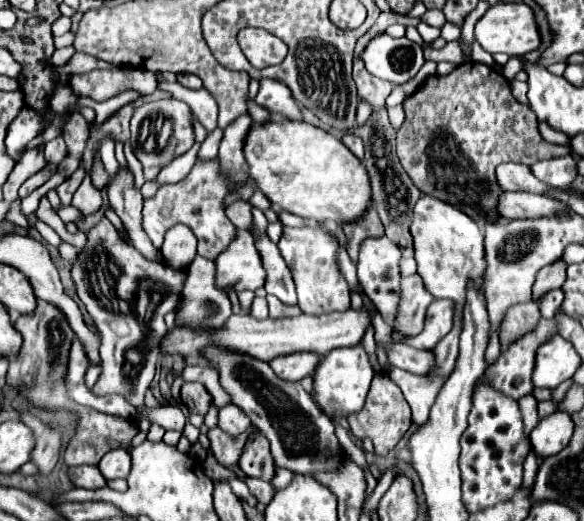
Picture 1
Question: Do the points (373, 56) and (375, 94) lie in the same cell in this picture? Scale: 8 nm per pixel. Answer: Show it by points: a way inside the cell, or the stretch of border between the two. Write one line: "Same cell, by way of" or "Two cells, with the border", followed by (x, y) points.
Two cells, with the border (360, 56), (363, 58), (369, 73), (372, 73), (379, 79), (390, 81), (394, 86)

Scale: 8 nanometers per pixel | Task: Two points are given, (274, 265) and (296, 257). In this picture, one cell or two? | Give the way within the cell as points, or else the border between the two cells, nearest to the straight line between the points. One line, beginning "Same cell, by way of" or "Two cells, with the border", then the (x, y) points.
Two cells, with the border (278, 244), (278, 250), (281, 252), (282, 258), (286, 261), (286, 266), (289, 266), (290, 274), (292, 274), (293, 281), (296, 285), (298, 306)

